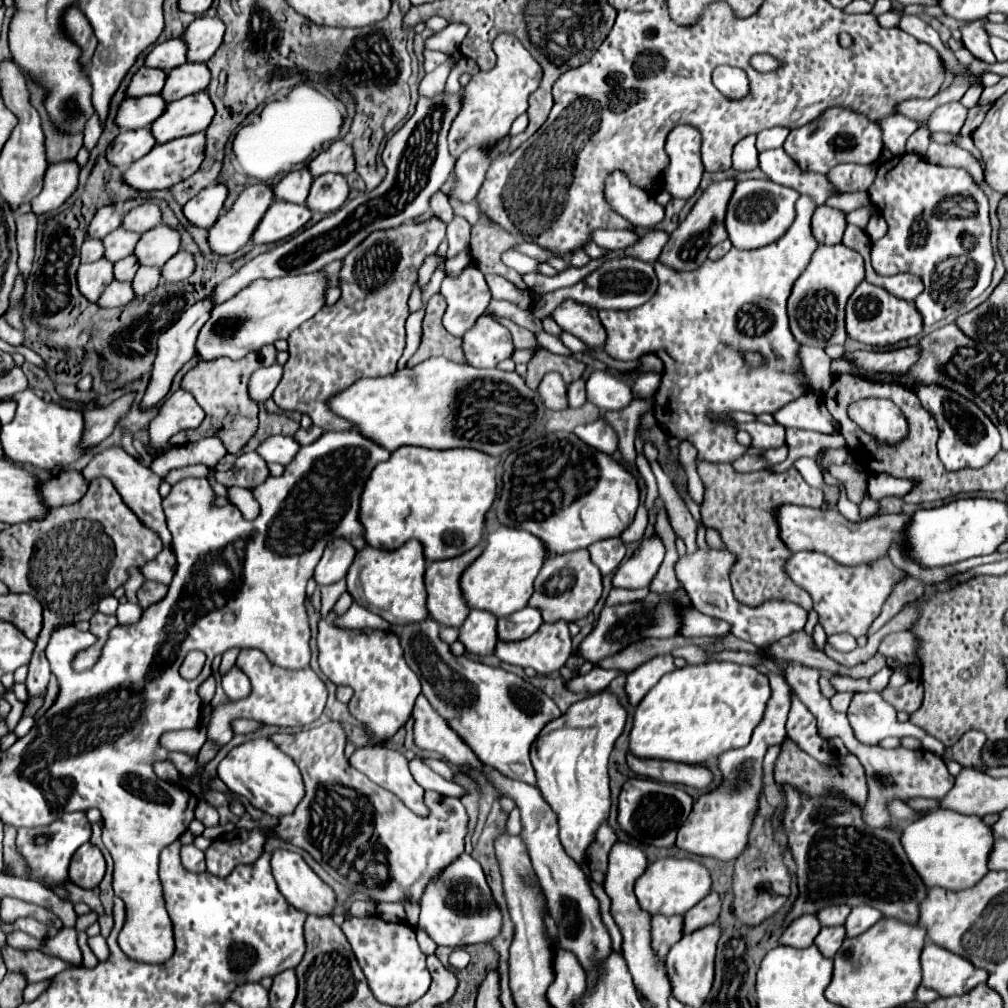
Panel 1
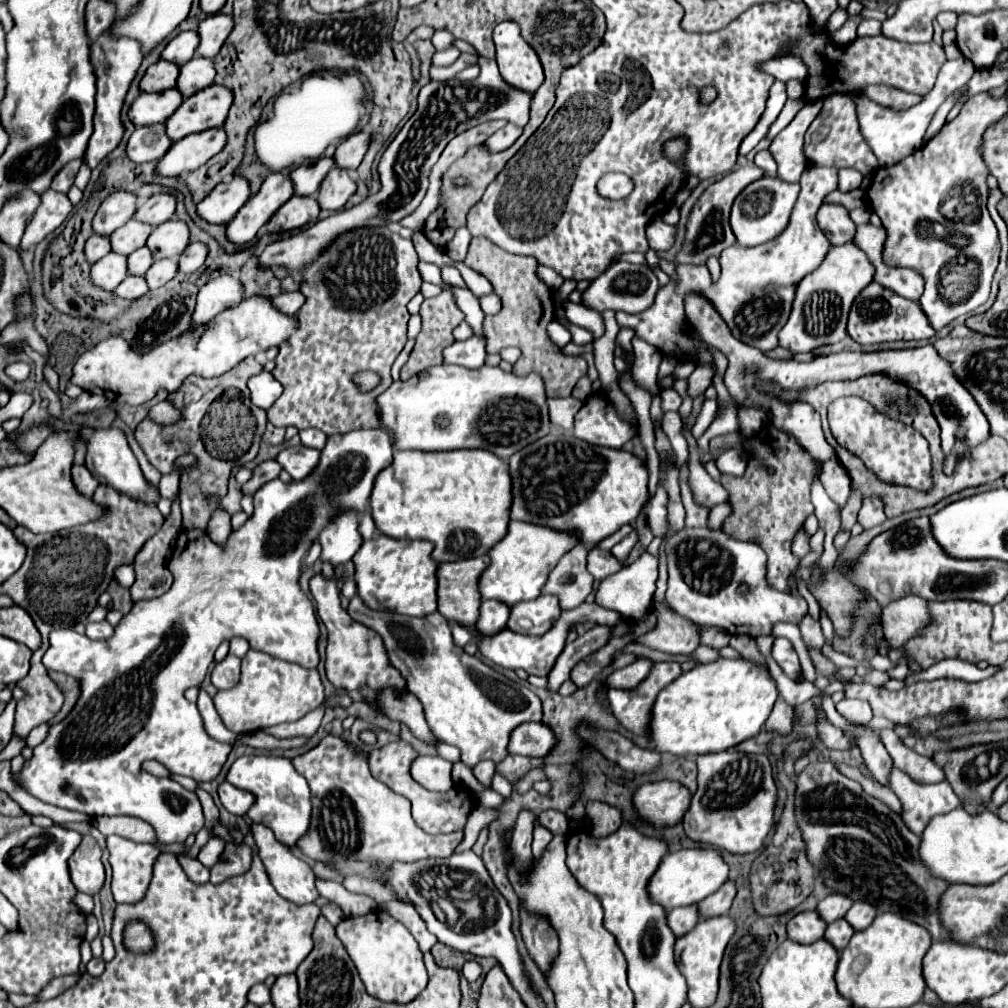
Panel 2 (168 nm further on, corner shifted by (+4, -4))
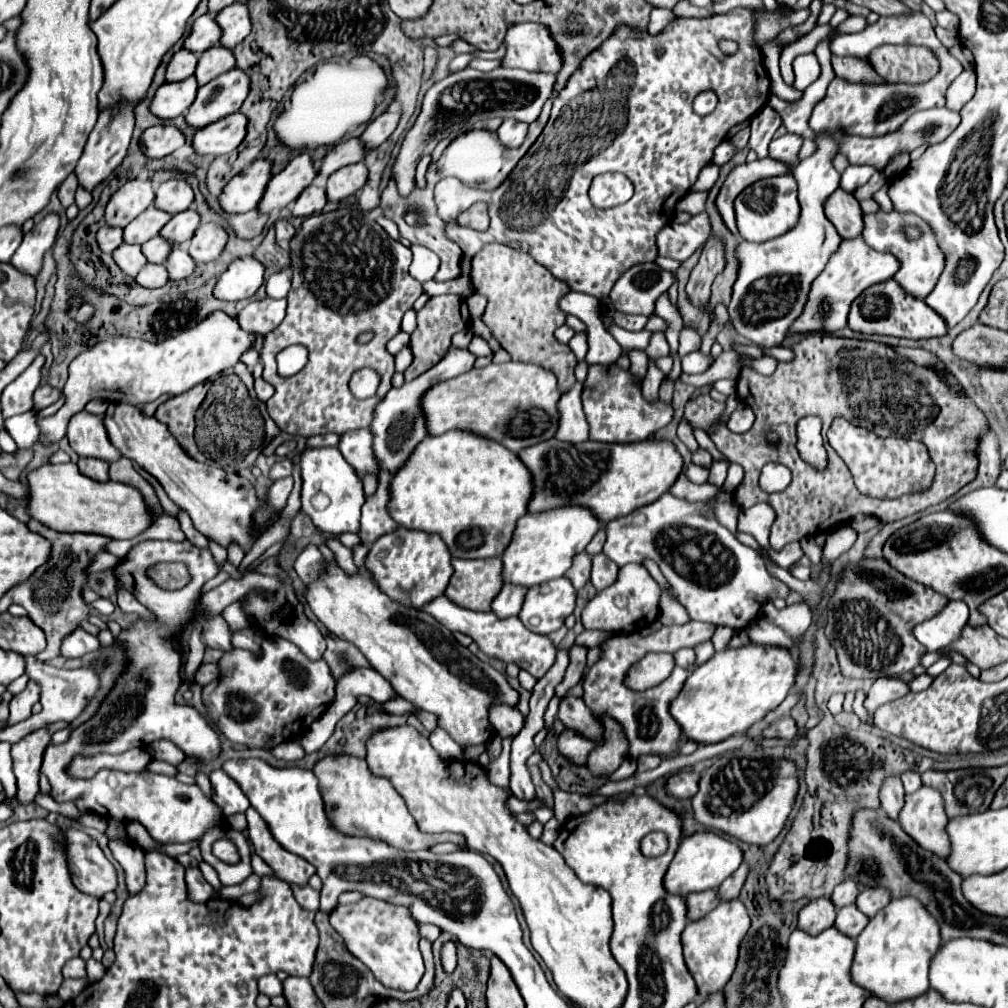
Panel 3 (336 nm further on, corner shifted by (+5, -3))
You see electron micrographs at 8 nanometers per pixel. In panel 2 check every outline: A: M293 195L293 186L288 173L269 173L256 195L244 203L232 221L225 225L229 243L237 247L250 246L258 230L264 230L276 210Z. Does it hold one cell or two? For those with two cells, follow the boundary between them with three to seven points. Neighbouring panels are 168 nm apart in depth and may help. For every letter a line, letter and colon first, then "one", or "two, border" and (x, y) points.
A: one

